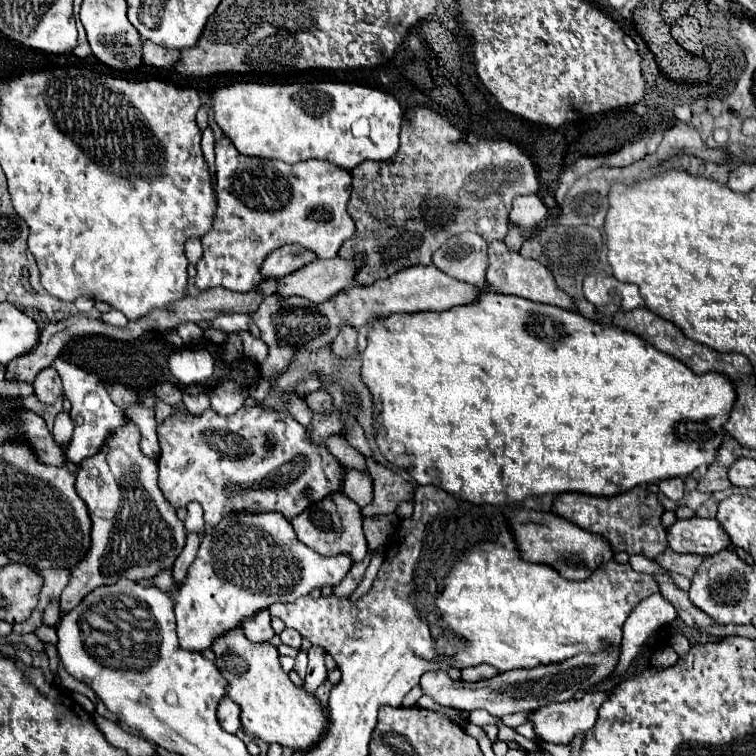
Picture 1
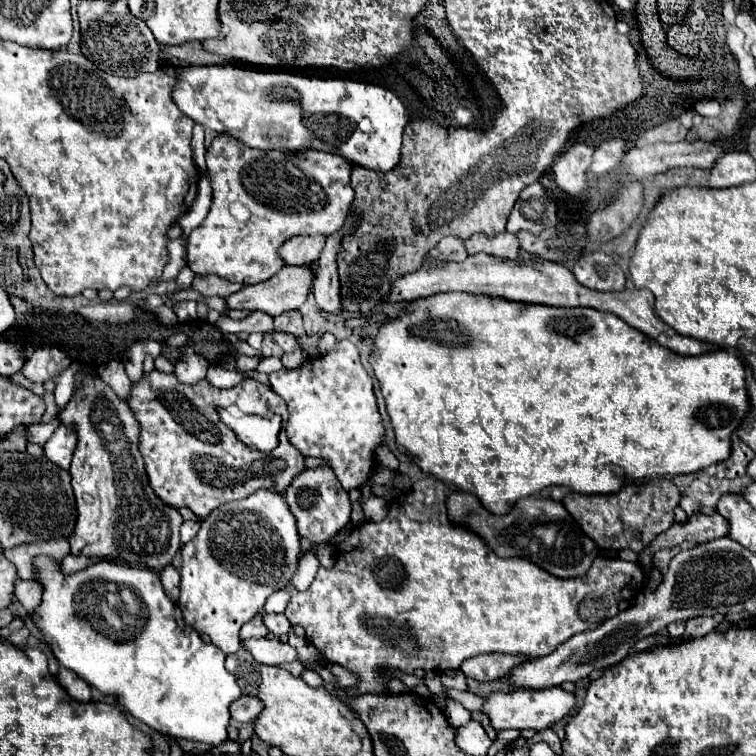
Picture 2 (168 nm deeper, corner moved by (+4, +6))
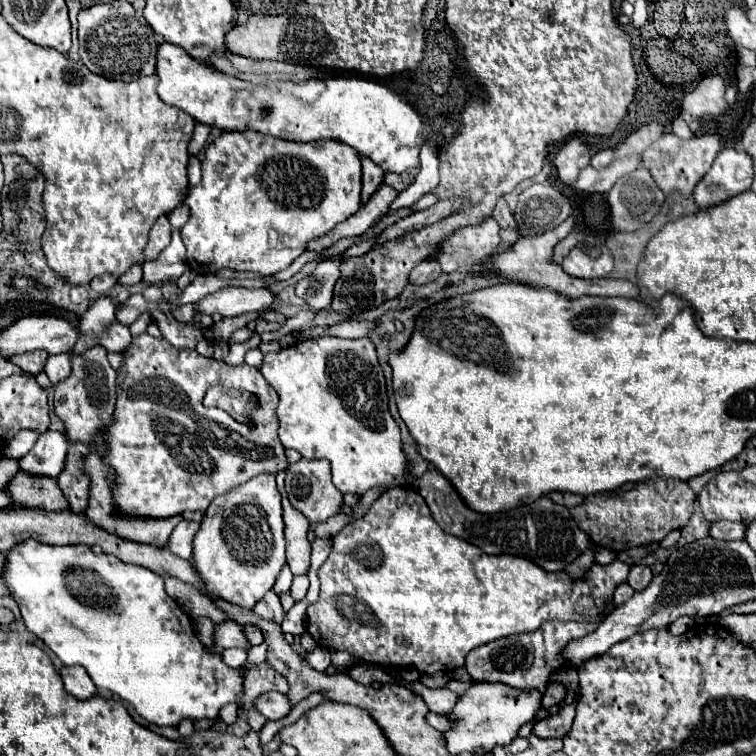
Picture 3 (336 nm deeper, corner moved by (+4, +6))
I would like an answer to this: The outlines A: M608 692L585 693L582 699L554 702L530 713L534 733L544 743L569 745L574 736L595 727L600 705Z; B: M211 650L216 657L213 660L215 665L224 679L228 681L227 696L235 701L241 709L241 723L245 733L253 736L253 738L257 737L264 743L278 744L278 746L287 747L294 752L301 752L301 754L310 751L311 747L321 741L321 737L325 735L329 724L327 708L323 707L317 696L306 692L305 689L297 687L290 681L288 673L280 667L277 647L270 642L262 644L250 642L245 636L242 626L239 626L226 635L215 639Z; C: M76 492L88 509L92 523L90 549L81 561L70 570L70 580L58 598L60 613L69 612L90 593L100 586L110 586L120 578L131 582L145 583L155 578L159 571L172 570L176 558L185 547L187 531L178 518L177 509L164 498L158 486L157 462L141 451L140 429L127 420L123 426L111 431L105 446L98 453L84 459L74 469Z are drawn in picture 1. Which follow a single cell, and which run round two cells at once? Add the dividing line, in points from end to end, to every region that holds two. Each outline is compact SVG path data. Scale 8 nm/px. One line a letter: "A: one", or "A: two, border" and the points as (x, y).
A: one
B: one
C: one

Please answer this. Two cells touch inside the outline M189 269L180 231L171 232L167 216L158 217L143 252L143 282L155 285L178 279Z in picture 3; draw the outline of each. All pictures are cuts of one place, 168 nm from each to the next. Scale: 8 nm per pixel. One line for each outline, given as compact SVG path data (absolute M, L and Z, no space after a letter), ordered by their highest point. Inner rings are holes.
M167 216L158 217L149 233L148 242L144 247L143 262L158 258L161 251L171 242L171 225Z
M180 231L171 232L171 242L163 249L158 258L143 262L143 282L155 285L159 282L167 283L178 279L189 269L186 262L186 249Z

